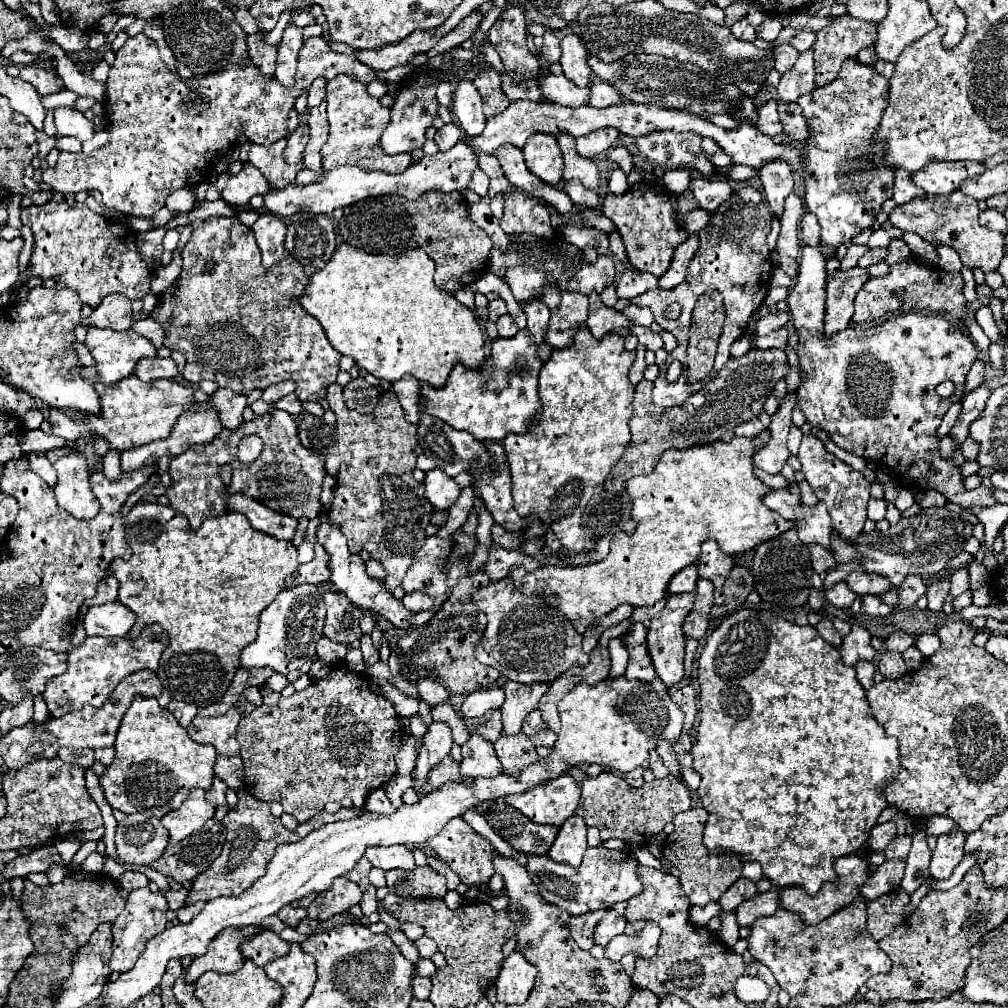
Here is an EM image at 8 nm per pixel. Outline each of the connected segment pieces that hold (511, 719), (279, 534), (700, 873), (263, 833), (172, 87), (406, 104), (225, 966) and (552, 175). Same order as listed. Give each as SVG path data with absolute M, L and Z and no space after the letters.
M507 682L505 684L505 702L501 706L503 718L503 736L519 734L523 718L529 710L537 708L539 698L547 692L549 684L519 684Z
M235 494L233 498L227 500L227 508L233 512L239 512L243 516L249 518L249 524L263 532L269 534L277 540L293 540L295 536L295 528L297 528L297 520L287 516L287 514L279 514L273 510L267 510L263 504L259 504L253 498L247 498L243 494Z
M693 806L687 812L681 812L675 816L675 830L667 836L663 844L665 858L679 868L679 882L681 890L689 898L691 906L705 906L707 902L717 902L721 894L741 876L741 860L733 854L711 854L707 846L703 844L701 832L707 822L707 810L703 806Z
M241 792L239 794L239 802L237 802L237 810L233 812L227 812L225 818L223 818L223 826L227 830L227 840L223 844L223 850L219 854L219 858L203 872L199 874L195 880L193 880L193 890L189 892L189 898L187 898L187 904L193 904L193 902L199 902L199 900L213 900L213 898L219 898L219 896L239 896L243 890L247 890L251 886L251 882L255 882L257 878L261 878L267 870L267 862L271 862L271 854L275 854L275 848L279 844L285 844L285 842L297 842L299 838L303 838L305 834L329 824L329 822L335 822L335 820L347 820L347 818L355 818L359 814L365 814L367 808L357 808L357 806L351 806L351 808L341 808L339 812L335 814L329 814L329 812L319 812L315 818L311 818L309 822L305 824L299 824L293 832L287 830L281 820L277 816L271 814L269 810L269 804L267 802L259 802L255 798L251 798L251 794L247 792Z
M139 32L137 36L127 38L123 48L117 52L113 68L107 80L107 98L105 98L105 126L109 130L109 142L95 150L93 154L83 152L61 152L59 160L53 168L43 172L43 182L61 194L81 192L81 190L99 190L103 196L103 204L107 208L119 210L127 216L143 216L149 218L157 210L165 206L165 198L183 186L199 184L207 172L211 170L211 160L217 156L227 154L231 148L237 146L239 130L245 132L249 142L271 144L287 134L287 118L289 110L293 108L297 96L309 88L315 78L331 80L337 74L347 74L357 82L369 84L371 80L381 80L377 72L359 60L333 52L323 38L309 38L303 42L299 52L299 68L297 68L297 84L295 90L283 90L275 78L267 80L259 74L255 64L249 60L243 66L225 66L221 72L213 72L207 76L195 76L193 80L181 80L179 76L171 74L169 68L159 58L157 42Z
M447 62L439 70L431 70L429 66L419 66L419 74L417 74L417 70L413 74L409 74L401 82L401 90L395 96L395 102L391 106L391 122L379 138L379 148L385 154L391 154L391 156L423 148L423 144L427 140L425 130L429 126L433 126L433 120L439 116L437 114L439 102L437 102L437 96L435 96L437 84L443 82L443 80L455 80L455 78L457 78L457 72L453 68L449 68Z
M243 926L243 928L221 930L211 940L207 952L193 958L191 966L185 970L185 982L193 984L207 970L215 970L215 972L239 970L243 966L243 960L245 960L239 946L245 938L249 938L251 934L255 934L259 930L261 930L261 926Z
M541 132L531 134L531 138L527 138L527 144L523 146L523 154L529 170L543 182L555 186L561 180L563 156L555 136Z

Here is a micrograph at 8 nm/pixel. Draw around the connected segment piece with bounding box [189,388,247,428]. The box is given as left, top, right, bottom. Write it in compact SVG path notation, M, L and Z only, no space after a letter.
M219 388L217 392L211 394L211 398L207 402L195 402L189 410L199 412L199 410L217 408L217 416L219 416L221 424L227 428L235 428L235 426L239 426L239 422L243 422L241 414L243 414L245 406L247 406L247 398L243 394Z

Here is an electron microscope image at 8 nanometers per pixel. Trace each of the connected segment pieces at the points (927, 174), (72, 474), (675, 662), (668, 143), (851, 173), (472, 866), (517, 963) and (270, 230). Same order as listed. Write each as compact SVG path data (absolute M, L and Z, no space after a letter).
M931 158L931 162L911 174L911 180L927 194L949 194L959 190L965 178L975 176L983 170L985 168L979 162L941 162Z
M75 446L53 466L57 470L57 504L67 510L73 518L93 518L99 512L99 500L89 488L89 466L85 454Z
M695 592L685 594L671 594L667 598L667 604L661 612L657 612L651 620L649 634L647 634L647 648L653 660L653 666L657 670L657 676L665 682L667 688L675 686L683 678L683 652L685 652L685 636L683 636L683 618L689 614L691 604L695 600Z
M653 130L645 136L635 136L633 140L641 156L653 160L653 164L663 170L687 166L703 176L711 176L715 170L707 154L701 150L701 136L695 132Z
M857 60L843 62L837 78L821 88L815 88L811 94L799 98L799 106L811 126L811 136L805 142L805 206L811 214L817 216L821 224L821 244L829 244L833 248L841 244L849 244L861 230L871 228L875 216L881 210L881 204L891 198L891 172L887 166L875 166L871 162L871 150L867 150L867 142L871 142L871 130L879 126L879 118L883 114L883 106L887 106L887 90L889 82L875 72L871 66L863 66Z
M453 818L449 820L443 830L427 840L427 846L437 854L439 860L443 860L459 878L463 884L483 884L493 876L493 864L491 858L497 854L489 840L473 832L473 828L463 820L463 818Z
M521 952L509 954L495 982L497 1000L505 1004L523 1004L535 984L535 976L535 966L531 966Z
M261 214L259 220L251 228L253 228L257 244L261 248L261 262L263 262L265 270L269 270L273 264L277 264L289 256L287 248L283 246L287 226L279 216Z

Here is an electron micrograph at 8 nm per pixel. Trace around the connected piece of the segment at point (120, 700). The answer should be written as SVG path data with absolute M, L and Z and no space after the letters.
M139 670L133 672L131 676L123 678L119 682L119 686L115 688L115 692L105 700L105 704L101 708L93 708L89 704L85 704L81 710L69 712L61 718L51 718L47 722L47 734L57 738L57 746L59 748L105 748L105 746L113 746L115 744L115 734L119 728L119 722L125 714L125 710L131 706L133 698L141 694L143 698L155 698L163 708L167 706L167 702L171 702L171 696L167 694L167 690L161 686L157 674L153 670Z

